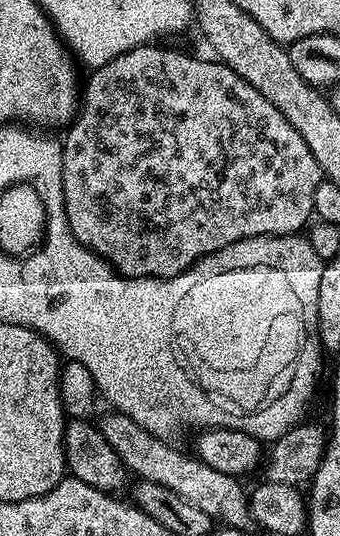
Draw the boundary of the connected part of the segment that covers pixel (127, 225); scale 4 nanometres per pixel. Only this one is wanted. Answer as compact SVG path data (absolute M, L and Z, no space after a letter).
M162 44L138 45L94 70L88 81L86 78L85 92L77 116L66 130L67 137L62 138L63 198L71 233L85 248L103 260L110 261L114 269L124 277L176 277L202 257L246 237L286 237L298 234L312 220L313 195L319 182L324 180L317 159L313 159L309 147L305 147L305 139L293 131L289 119L285 119L285 115L281 115L281 111L277 111L277 107L273 107L273 103L269 103L269 99L265 99L257 87L249 87L241 75L218 60L202 61L199 57L190 57L175 49L162 49L159 45Z

